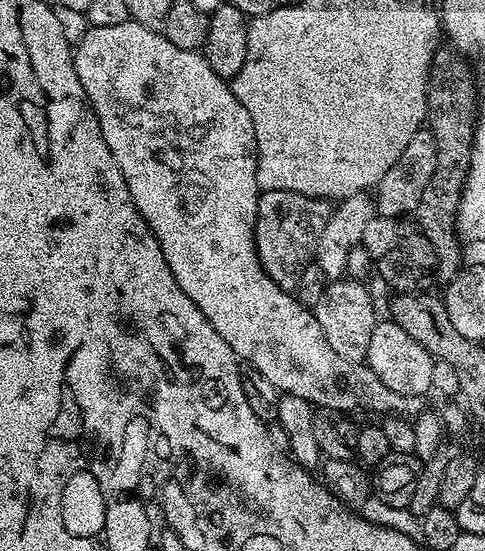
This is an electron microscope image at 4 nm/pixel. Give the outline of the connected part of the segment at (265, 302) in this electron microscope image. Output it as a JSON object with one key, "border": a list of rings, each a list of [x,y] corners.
{"border":[[[130,21],[123,25],[90,26],[82,39],[73,47],[73,64],[75,73],[79,73],[79,85],[83,85],[83,93],[89,100],[89,106],[97,114],[103,141],[107,141],[111,153],[123,173],[123,181],[127,181],[127,189],[131,193],[133,204],[137,206],[139,213],[155,233],[155,237],[163,249],[163,257],[167,257],[167,265],[171,265],[171,273],[175,277],[179,289],[183,289],[183,293],[187,293],[187,297],[191,297],[191,301],[195,301],[195,305],[201,310],[203,317],[207,317],[207,321],[211,321],[215,333],[219,333],[219,337],[223,337],[223,341],[227,341],[227,345],[242,364],[250,363],[248,366],[271,381],[279,392],[303,397],[317,409],[326,407],[329,411],[341,411],[337,413],[353,413],[349,411],[357,410],[382,411],[382,416],[385,417],[416,417],[426,410],[427,403],[424,398],[395,393],[395,389],[387,389],[387,385],[383,385],[383,381],[379,381],[379,377],[375,377],[375,373],[364,362],[352,363],[341,359],[339,353],[335,353],[335,349],[331,349],[331,341],[327,341],[316,314],[310,308],[302,305],[296,294],[290,293],[286,288],[278,285],[262,269],[257,256],[257,243],[253,240],[259,209],[255,125],[251,121],[251,113],[247,113],[247,109],[243,109],[243,105],[235,97],[232,86],[214,73],[201,51],[179,49],[179,45],[171,45],[171,41],[167,41],[167,37],[160,30]]]}

